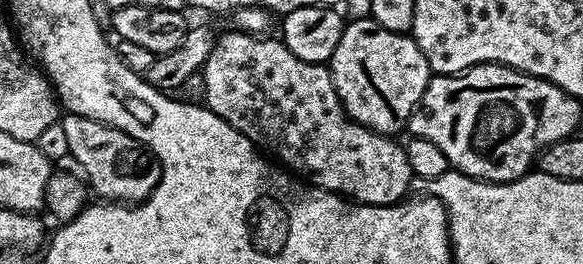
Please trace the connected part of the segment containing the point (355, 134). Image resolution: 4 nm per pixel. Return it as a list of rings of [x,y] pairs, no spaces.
[[[237,28],[217,35],[200,71],[204,76],[206,109],[232,124],[236,132],[248,136],[259,150],[275,154],[287,171],[301,176],[311,187],[331,190],[364,206],[393,206],[403,201],[411,193],[410,182],[415,181],[405,145],[389,134],[378,134],[354,121],[342,106],[329,69],[320,62],[300,60],[285,42],[272,37],[247,34]]]

